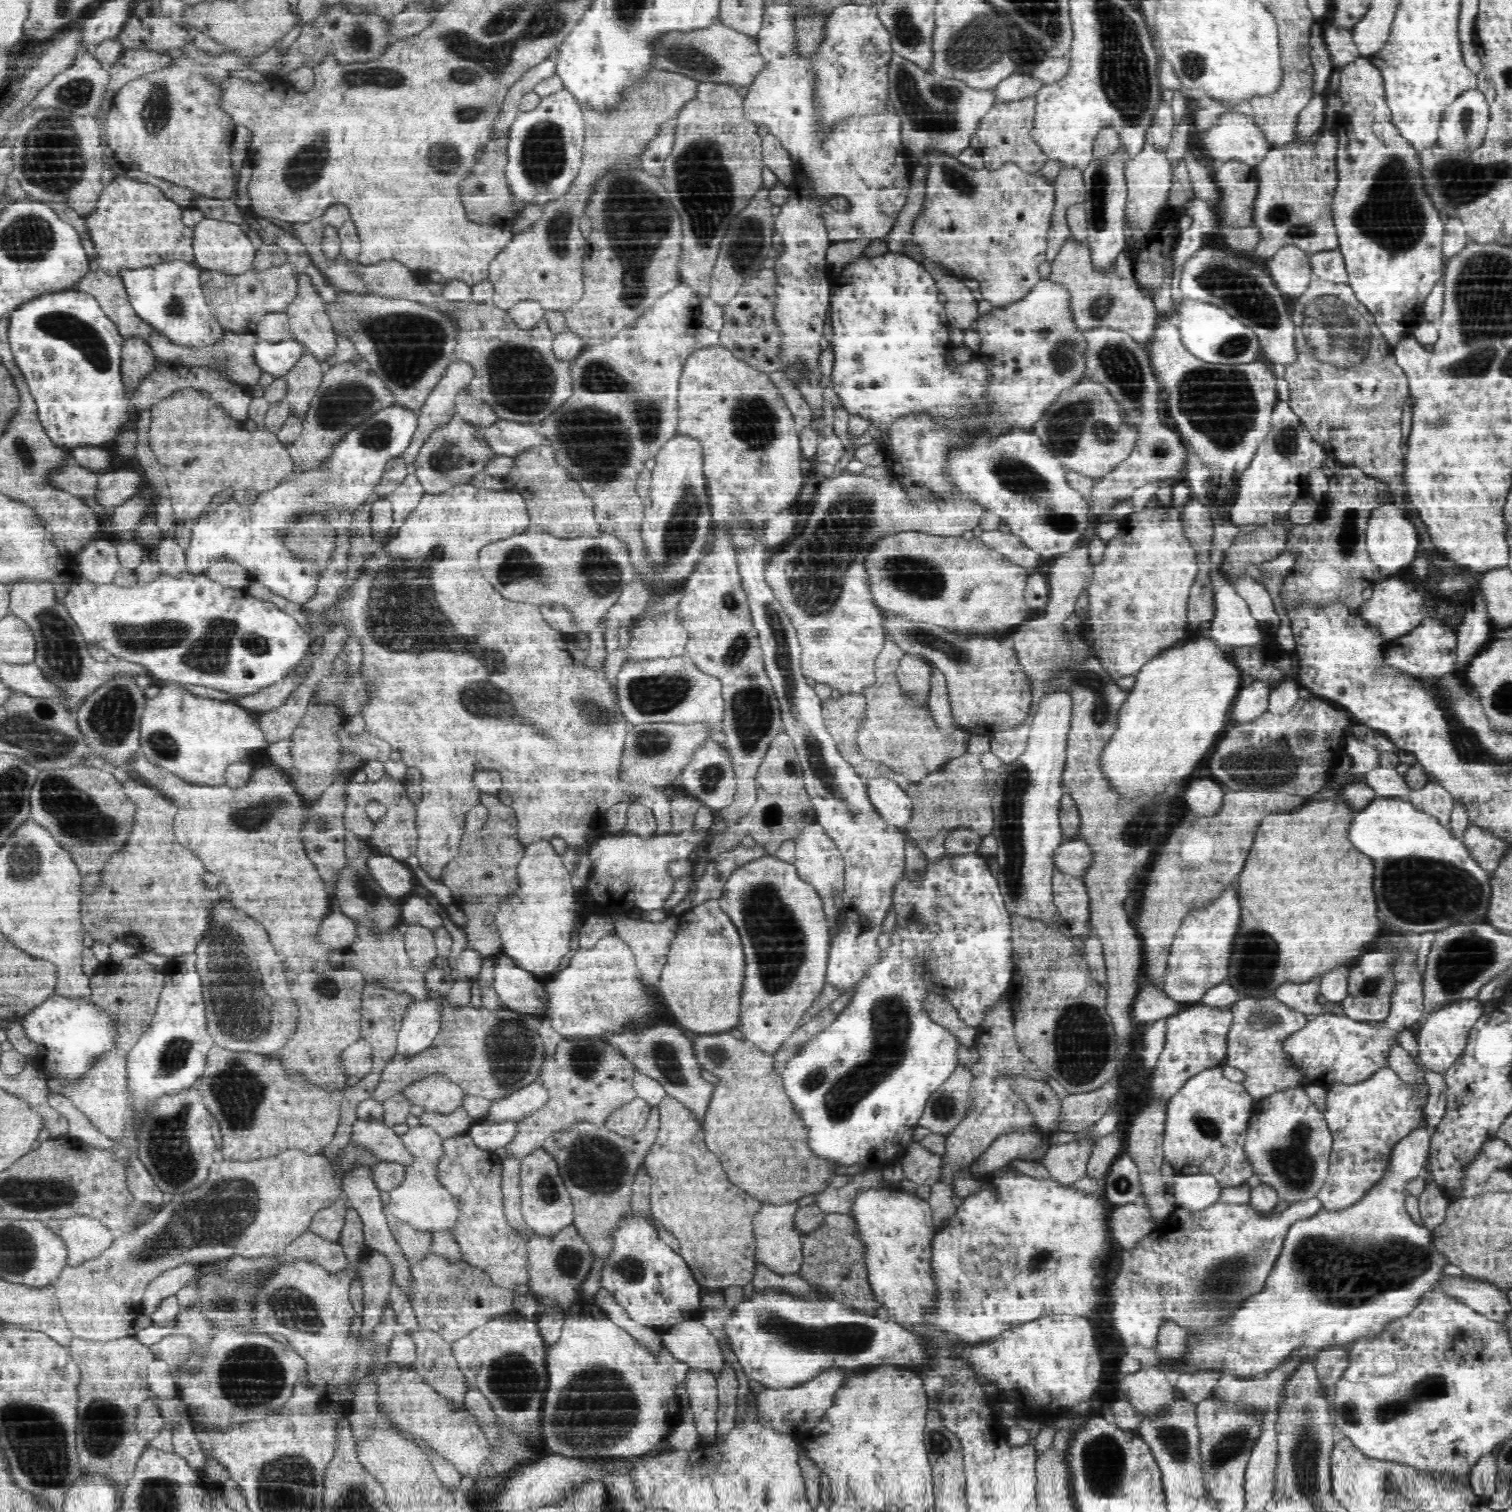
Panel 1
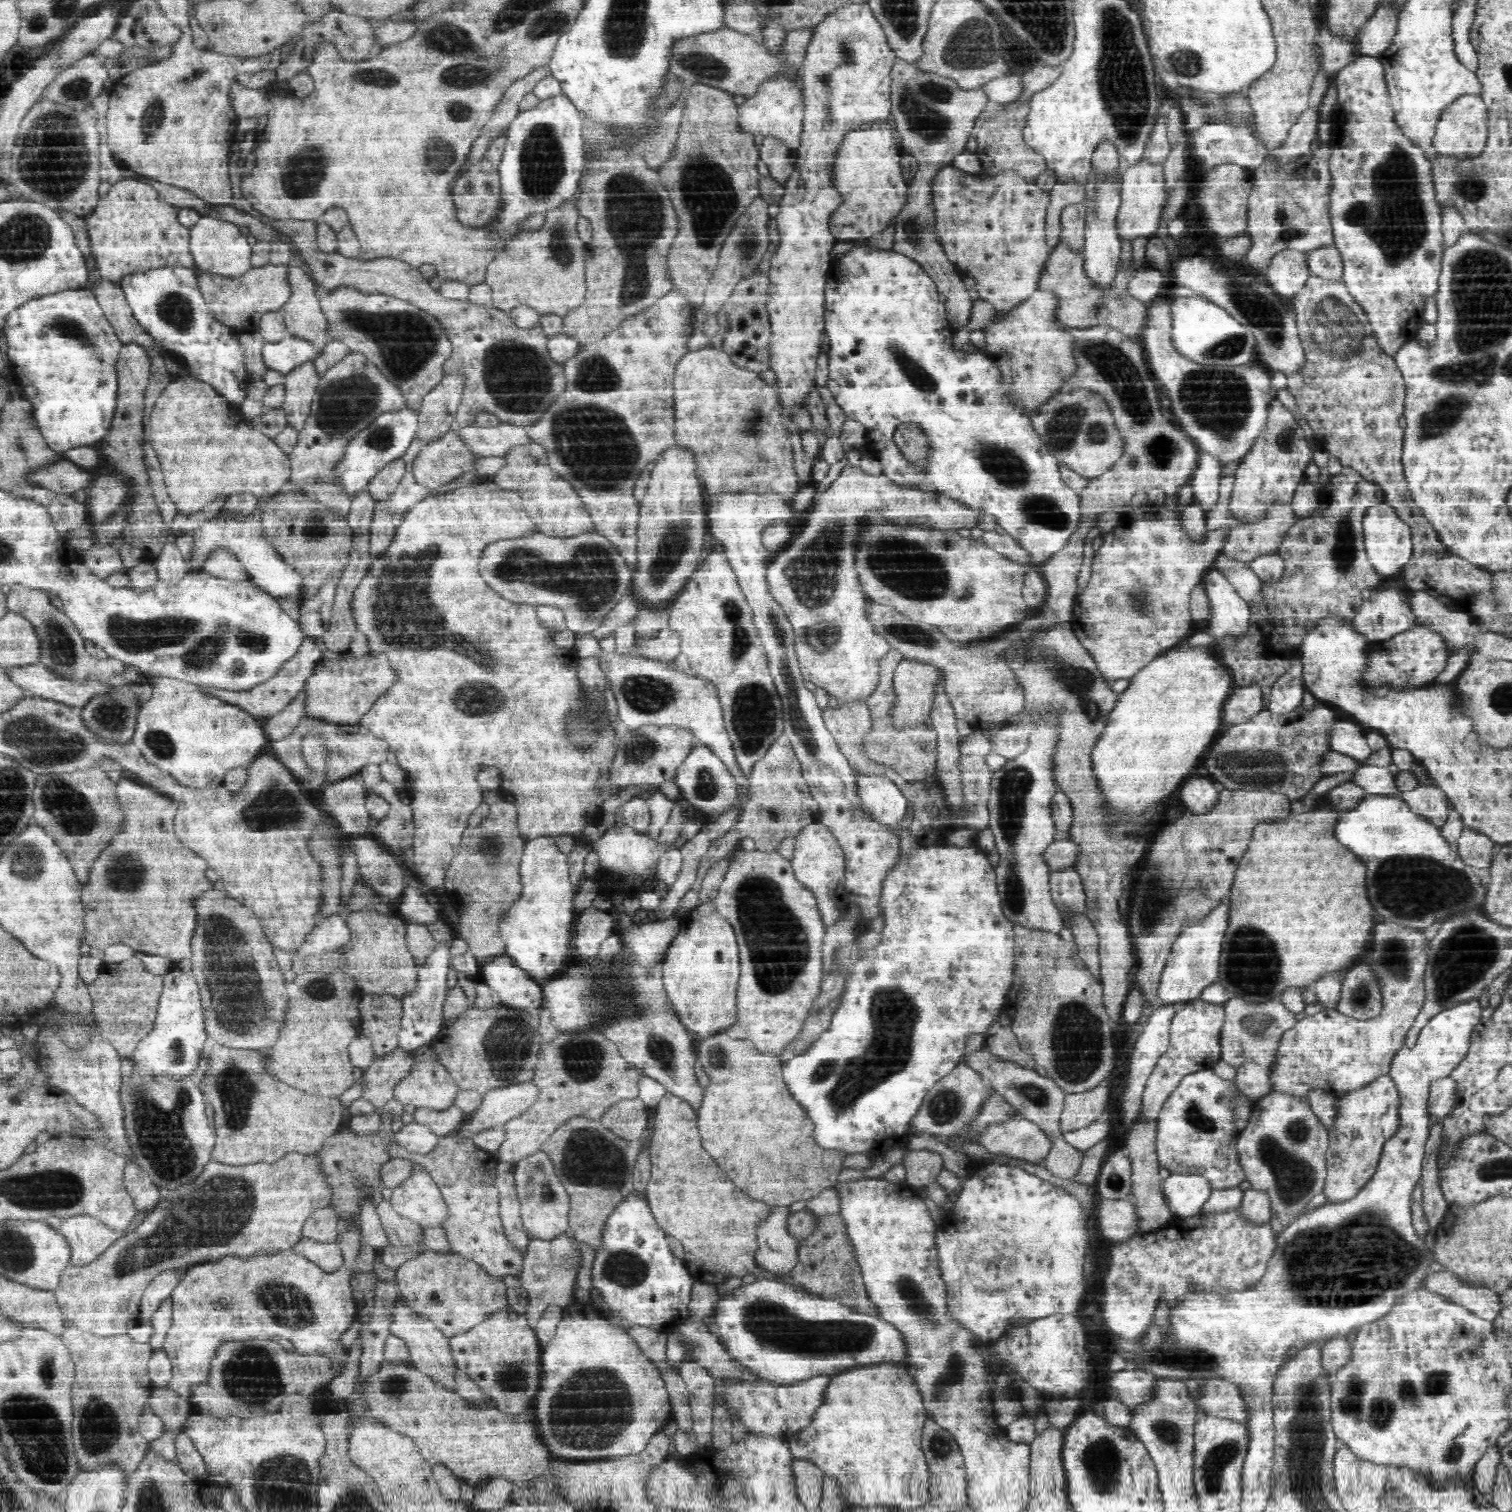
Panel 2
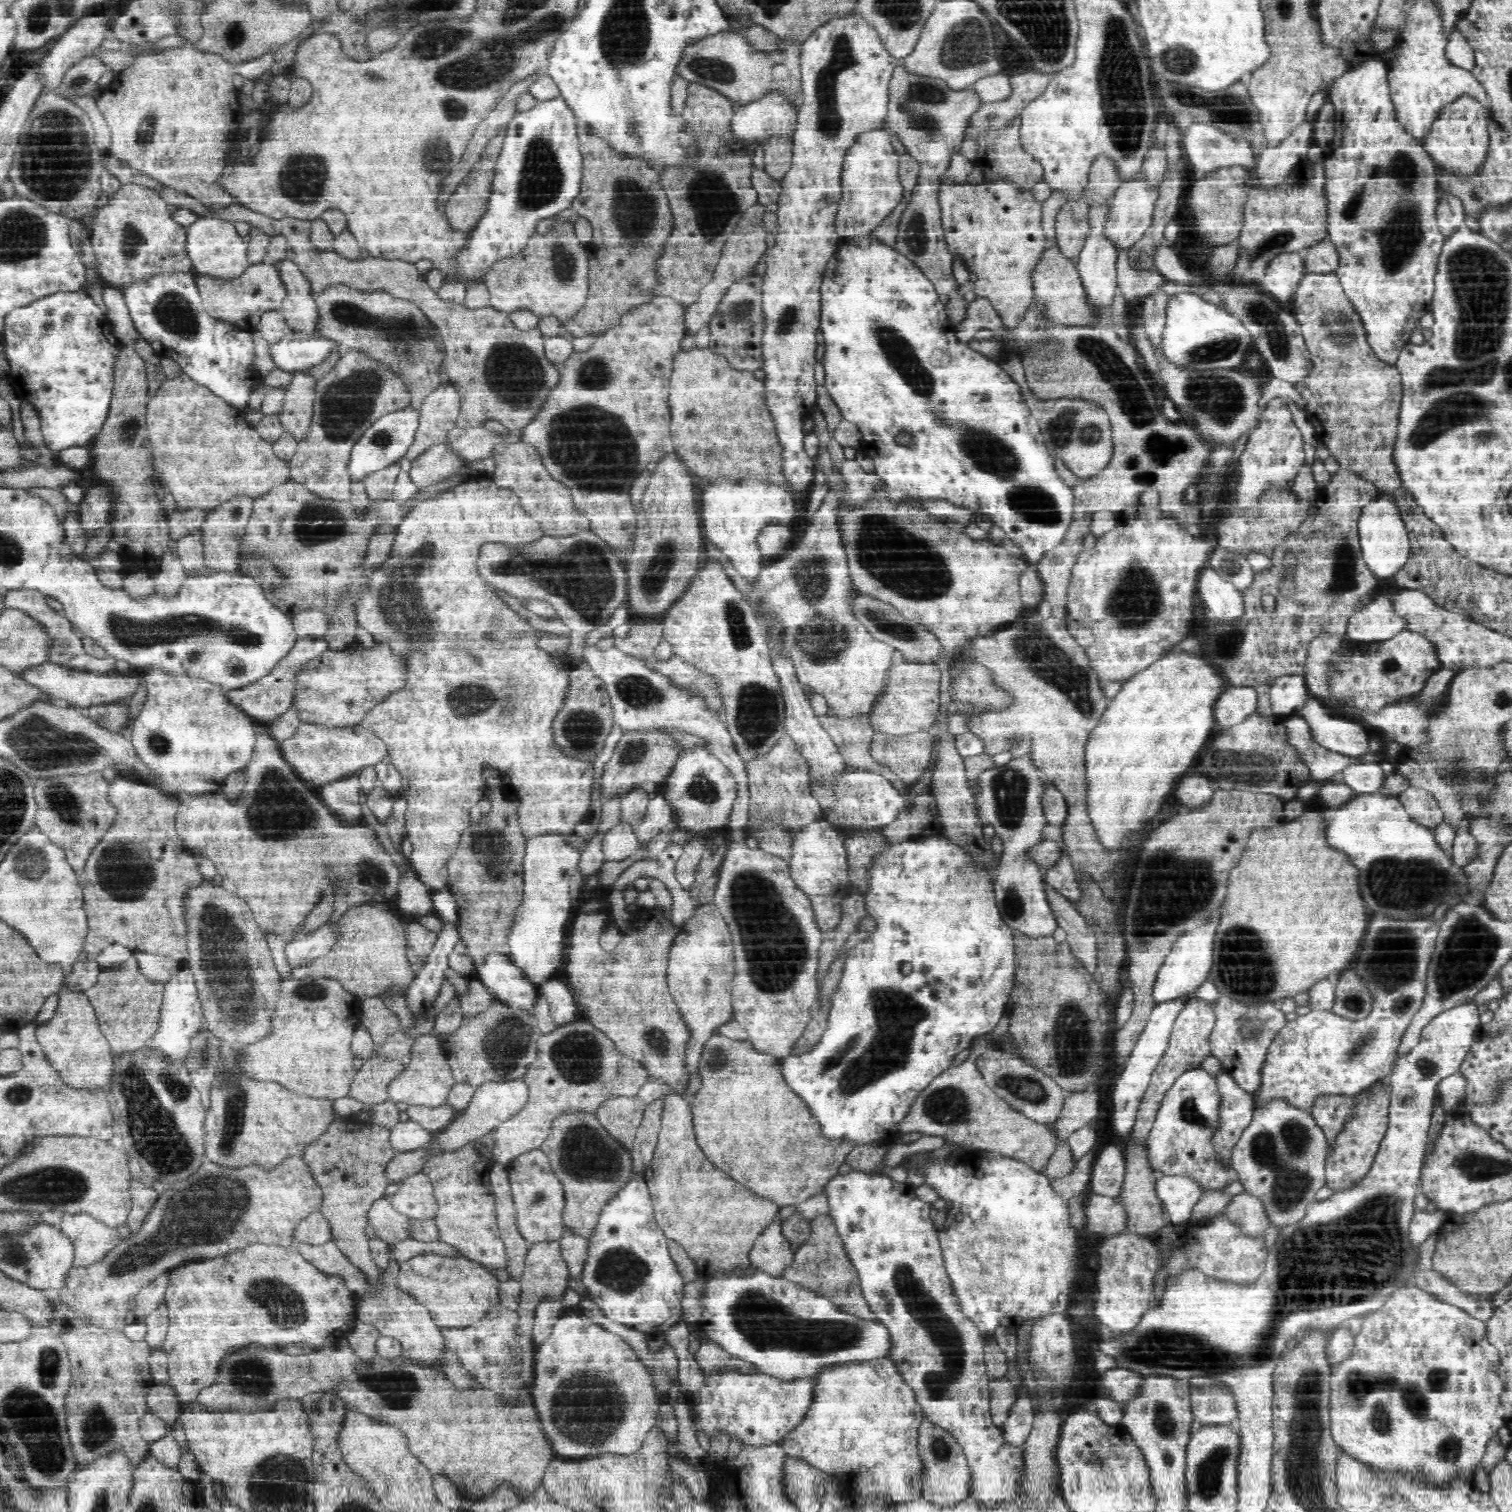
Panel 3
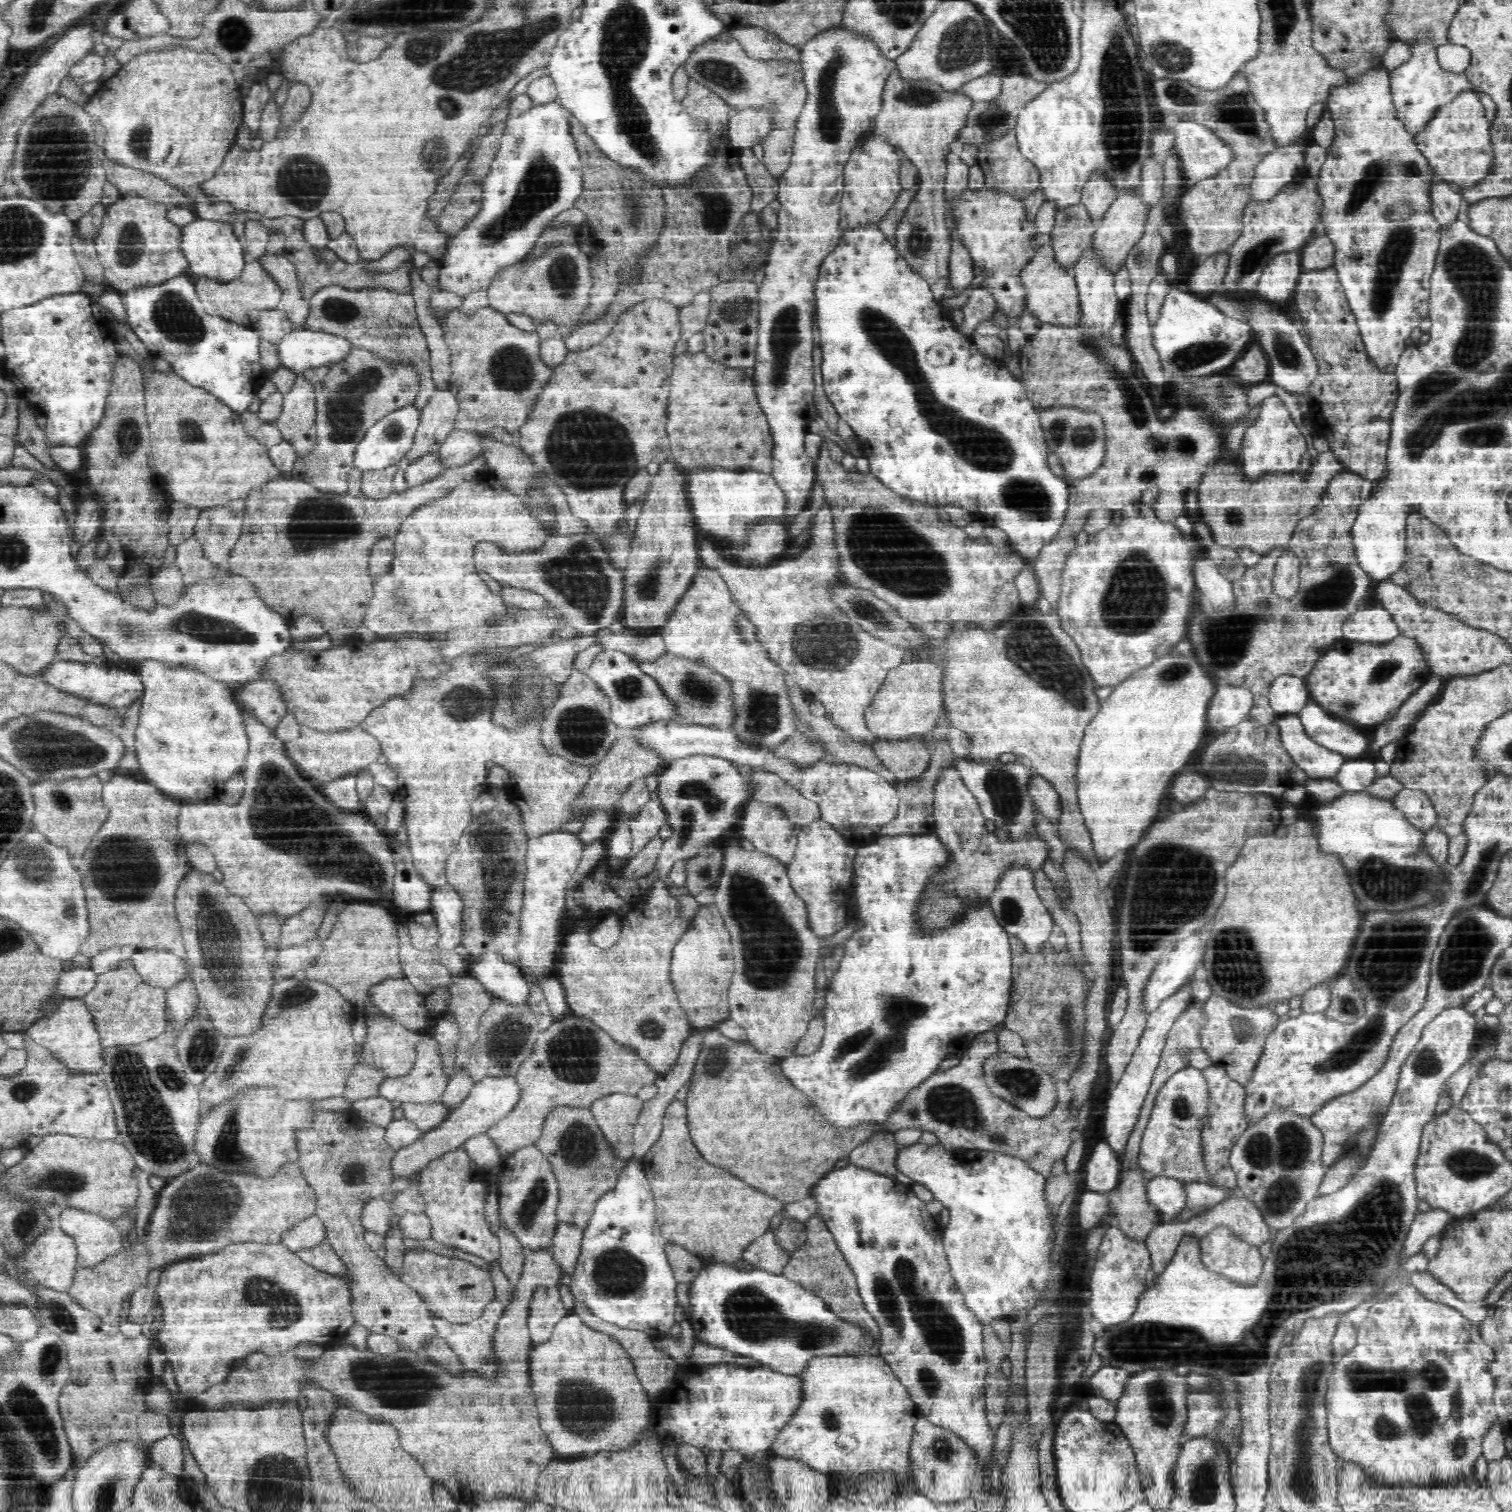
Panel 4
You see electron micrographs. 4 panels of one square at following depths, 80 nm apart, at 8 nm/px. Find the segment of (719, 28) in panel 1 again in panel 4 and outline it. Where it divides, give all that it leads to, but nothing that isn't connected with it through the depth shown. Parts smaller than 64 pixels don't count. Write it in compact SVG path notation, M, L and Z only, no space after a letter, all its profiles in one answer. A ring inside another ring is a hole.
M720 35L720 38L708 38L692 49L682 67L691 80L718 93L736 110L749 108L748 106L778 107L778 128L764 138L762 163L772 176L782 176L791 162L794 134L806 98L801 63L792 59L756 59L746 53L739 40Z

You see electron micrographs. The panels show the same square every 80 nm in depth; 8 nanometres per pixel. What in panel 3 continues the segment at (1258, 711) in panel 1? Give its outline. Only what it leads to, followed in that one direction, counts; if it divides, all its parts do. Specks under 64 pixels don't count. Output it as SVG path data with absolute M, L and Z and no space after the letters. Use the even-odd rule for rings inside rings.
M1229 686L1217 700L1217 723L1226 728L1244 722L1257 712L1258 699L1255 687Z

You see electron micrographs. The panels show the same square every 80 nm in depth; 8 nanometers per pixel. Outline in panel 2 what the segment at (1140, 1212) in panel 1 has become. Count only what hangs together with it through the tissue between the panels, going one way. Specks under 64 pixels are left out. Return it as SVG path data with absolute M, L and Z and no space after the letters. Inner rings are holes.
M1096 1197L1097 1219L1099 1231L1104 1240L1110 1244L1122 1244L1132 1237L1138 1236L1141 1230L1141 1222L1137 1206L1132 1199L1102 1200Z

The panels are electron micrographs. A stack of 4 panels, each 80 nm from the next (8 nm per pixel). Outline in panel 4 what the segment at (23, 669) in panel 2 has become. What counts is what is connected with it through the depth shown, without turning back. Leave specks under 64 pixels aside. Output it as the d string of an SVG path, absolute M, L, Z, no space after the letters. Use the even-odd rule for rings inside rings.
M50 662L38 675L32 675L34 679L40 679L66 695L76 697L86 703L104 705L107 708L123 711L130 706L138 696L143 696L143 684L141 676L121 669L106 670L96 666L83 666L74 662Z

